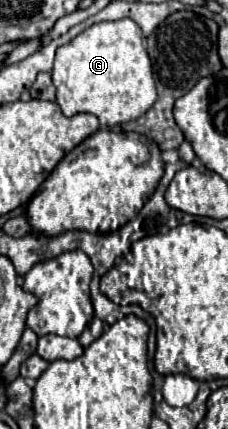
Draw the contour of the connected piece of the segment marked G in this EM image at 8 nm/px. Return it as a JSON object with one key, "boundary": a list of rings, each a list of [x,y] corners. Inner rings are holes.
{"boundary":[[[129,18],[93,24],[69,44],[59,46],[51,76],[63,114],[95,114],[101,128],[137,120],[157,100],[152,64],[143,46],[141,28]]]}

